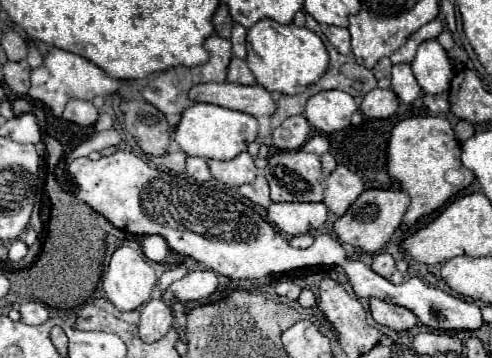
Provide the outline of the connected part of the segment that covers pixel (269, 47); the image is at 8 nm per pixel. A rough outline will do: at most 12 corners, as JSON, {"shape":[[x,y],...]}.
{"shape":[[261,20],[247,64],[269,92],[299,94],[329,66],[315,32]]}

